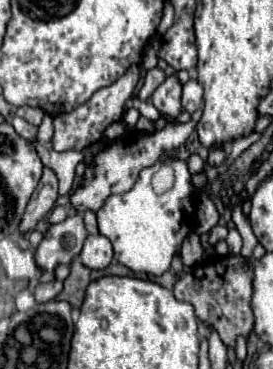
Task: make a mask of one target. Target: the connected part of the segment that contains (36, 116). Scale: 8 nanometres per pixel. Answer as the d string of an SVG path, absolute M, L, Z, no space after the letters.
M24 105L24 107L20 107L18 109L18 113L16 113L18 117L22 117L22 119L26 119L28 123L32 123L32 125L40 125L42 123L42 117L44 117L44 111L42 109L36 109L36 107L28 107L28 105Z

